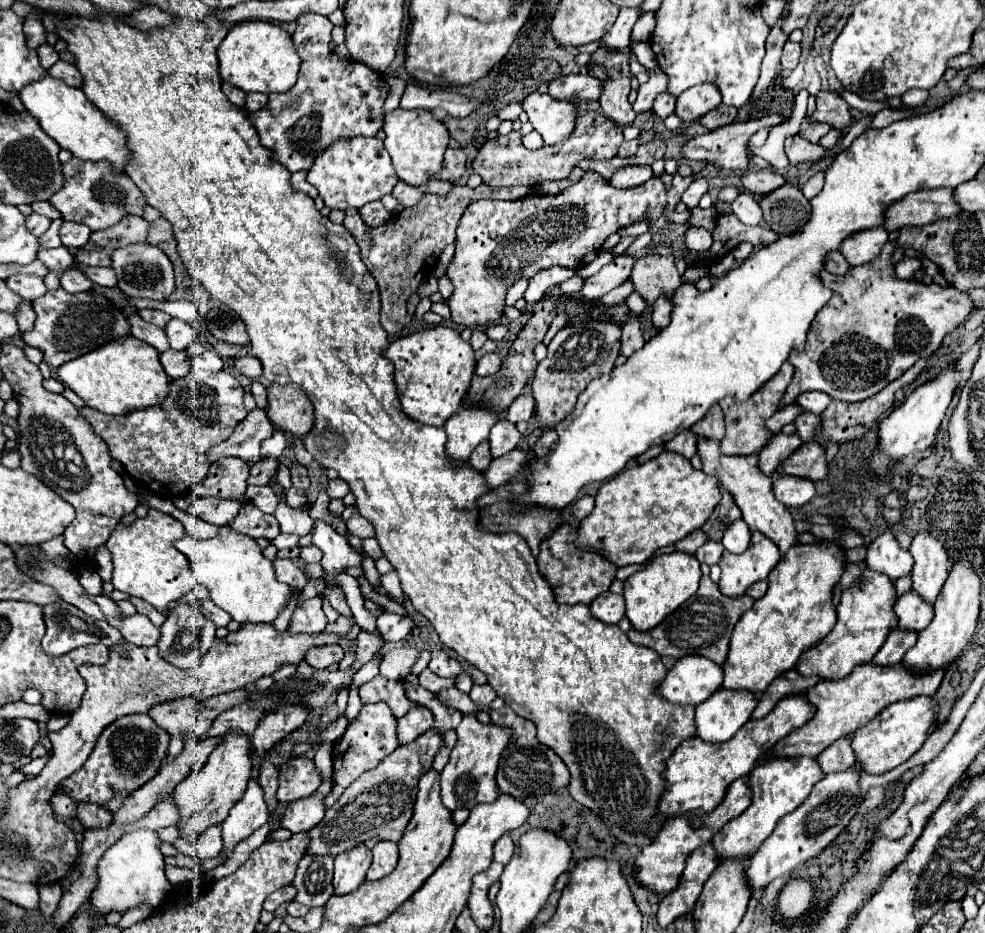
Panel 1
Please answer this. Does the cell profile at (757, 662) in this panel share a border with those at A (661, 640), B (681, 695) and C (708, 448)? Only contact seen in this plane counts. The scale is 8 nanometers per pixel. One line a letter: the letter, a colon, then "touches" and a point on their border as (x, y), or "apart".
A: touches (733, 630)
B: touches (723, 675)
C: touches (789, 548)

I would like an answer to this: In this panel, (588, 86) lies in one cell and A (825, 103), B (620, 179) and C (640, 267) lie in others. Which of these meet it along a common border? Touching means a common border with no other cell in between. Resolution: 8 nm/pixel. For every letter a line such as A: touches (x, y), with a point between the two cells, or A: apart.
A: apart
B: apart
C: apart

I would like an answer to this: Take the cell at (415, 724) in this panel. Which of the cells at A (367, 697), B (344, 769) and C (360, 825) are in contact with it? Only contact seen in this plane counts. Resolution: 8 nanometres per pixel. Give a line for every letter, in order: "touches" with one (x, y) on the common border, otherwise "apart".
A: touches (406, 711)
B: touches (395, 732)
C: touches (415, 738)

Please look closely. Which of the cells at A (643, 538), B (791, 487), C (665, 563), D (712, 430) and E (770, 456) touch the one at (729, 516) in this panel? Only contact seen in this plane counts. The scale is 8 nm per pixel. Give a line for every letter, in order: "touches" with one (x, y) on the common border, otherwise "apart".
A: touches (713, 508)
B: apart
C: apart
D: apart
E: apart

